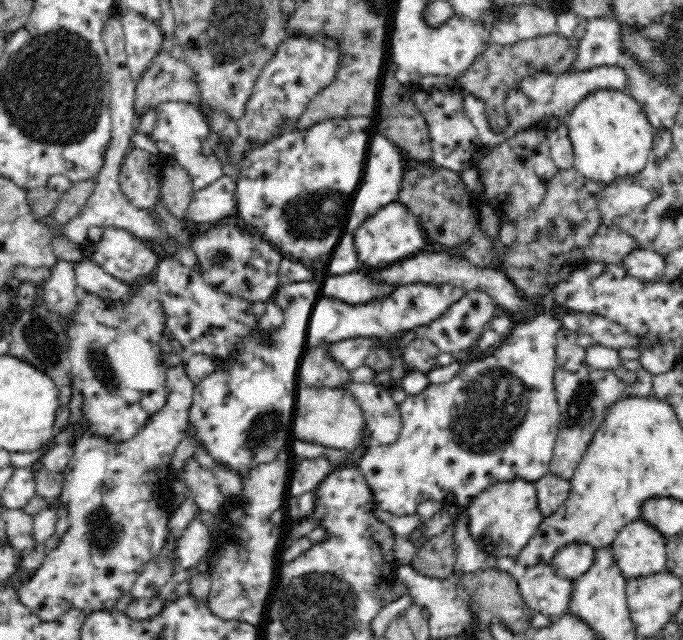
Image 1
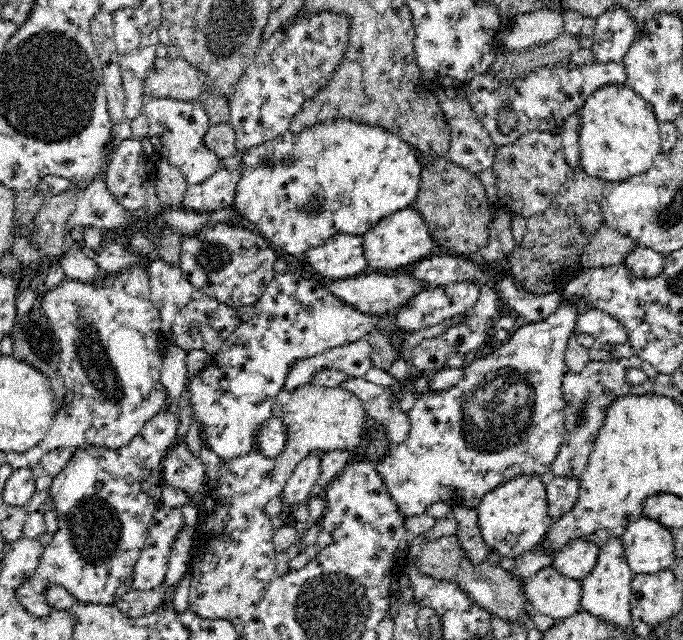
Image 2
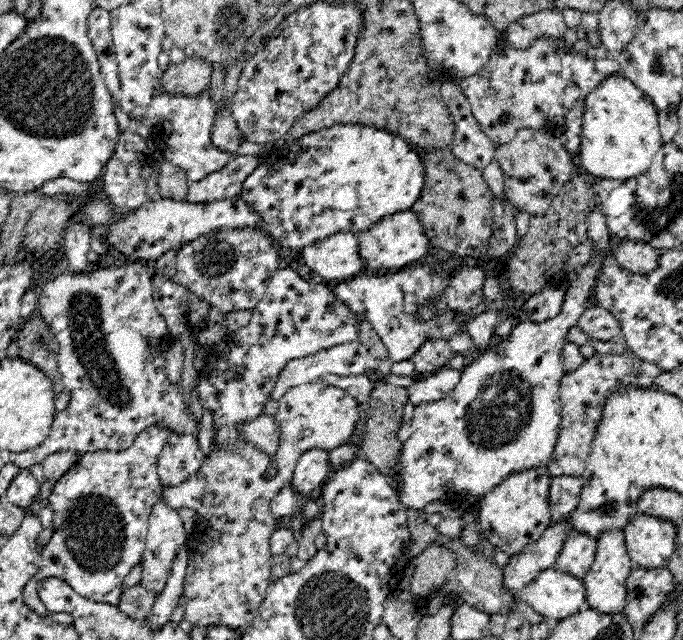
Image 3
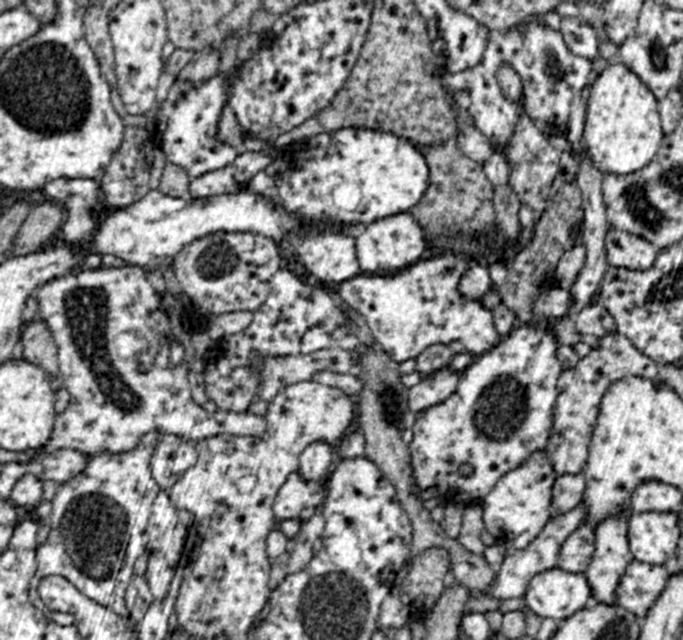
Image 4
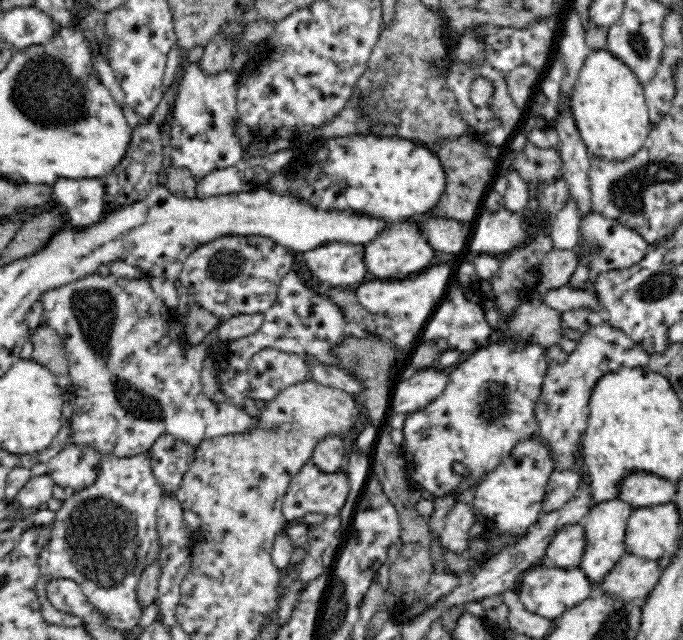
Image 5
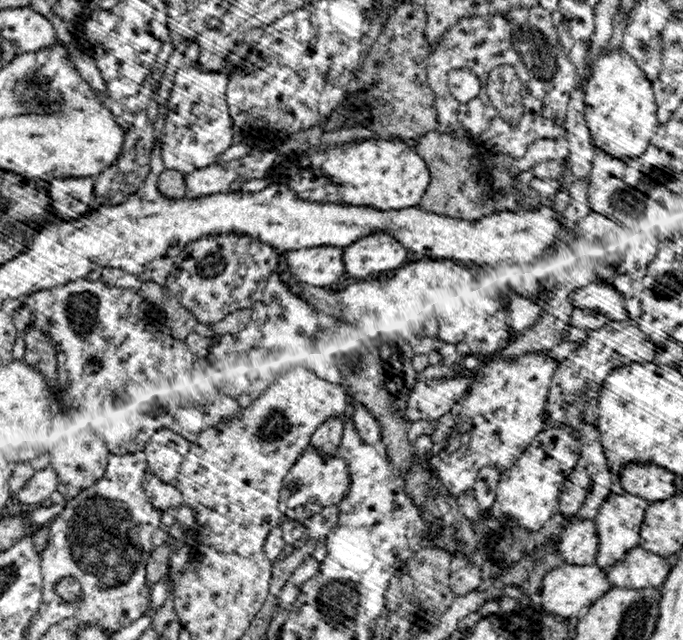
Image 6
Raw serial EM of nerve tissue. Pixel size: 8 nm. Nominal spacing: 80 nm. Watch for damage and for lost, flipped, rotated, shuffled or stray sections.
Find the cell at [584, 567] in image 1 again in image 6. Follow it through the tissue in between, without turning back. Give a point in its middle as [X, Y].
[580, 545]

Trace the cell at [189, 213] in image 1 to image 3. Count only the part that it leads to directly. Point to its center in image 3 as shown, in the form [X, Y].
[226, 184]

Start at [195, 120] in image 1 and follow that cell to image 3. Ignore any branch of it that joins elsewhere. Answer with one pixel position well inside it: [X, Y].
[181, 127]

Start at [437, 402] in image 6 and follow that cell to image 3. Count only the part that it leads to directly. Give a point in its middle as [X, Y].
[434, 387]

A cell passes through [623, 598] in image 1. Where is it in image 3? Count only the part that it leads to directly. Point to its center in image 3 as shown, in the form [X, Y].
[606, 585]

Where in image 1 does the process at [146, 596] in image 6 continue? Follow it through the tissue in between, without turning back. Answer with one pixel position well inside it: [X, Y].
[117, 493]

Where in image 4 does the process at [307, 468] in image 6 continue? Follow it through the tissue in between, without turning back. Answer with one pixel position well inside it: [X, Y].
[295, 495]

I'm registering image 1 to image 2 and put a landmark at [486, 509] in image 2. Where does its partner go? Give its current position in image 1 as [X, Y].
[479, 508]

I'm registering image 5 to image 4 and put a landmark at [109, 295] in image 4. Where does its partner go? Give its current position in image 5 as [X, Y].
[116, 297]

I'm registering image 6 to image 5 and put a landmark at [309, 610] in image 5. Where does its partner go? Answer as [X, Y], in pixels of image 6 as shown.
[303, 603]

